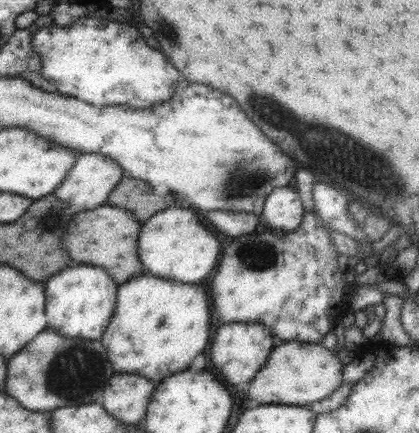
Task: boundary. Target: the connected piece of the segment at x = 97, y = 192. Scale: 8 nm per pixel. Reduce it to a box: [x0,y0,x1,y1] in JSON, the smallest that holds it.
[53,153,125,211]

